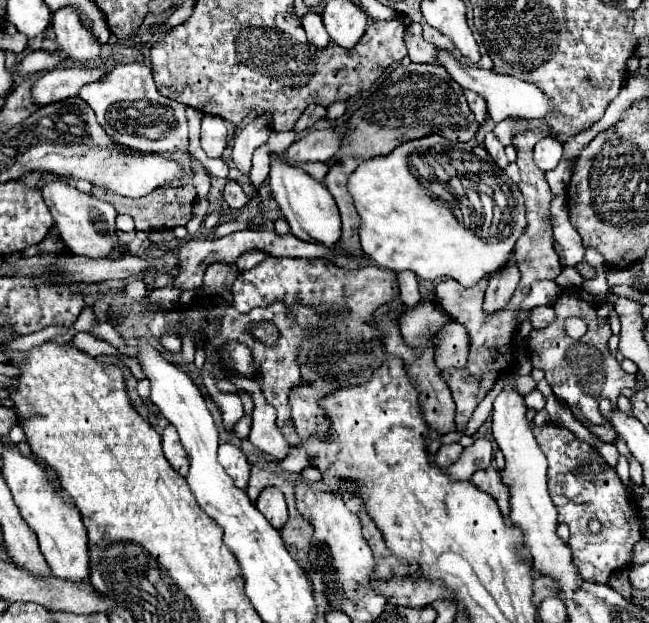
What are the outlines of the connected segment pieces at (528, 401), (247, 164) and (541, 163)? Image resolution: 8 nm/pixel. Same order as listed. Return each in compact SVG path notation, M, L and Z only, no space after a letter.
M533 390L531 394L525 396L525 406L527 406L529 410L543 410L543 408L545 408L545 398L543 398L543 394L541 394L539 390Z
M257 116L253 118L237 136L235 136L235 144L233 144L233 162L241 172L249 172L251 168L251 156L253 150L259 148L261 144L267 142L271 134L269 128L269 118L267 116Z
M549 136L549 138L539 140L535 144L533 152L535 152L535 164L543 172L547 172L547 170L551 170L551 168L555 168L559 164L559 160L563 156L563 146L561 146L561 142L557 138Z

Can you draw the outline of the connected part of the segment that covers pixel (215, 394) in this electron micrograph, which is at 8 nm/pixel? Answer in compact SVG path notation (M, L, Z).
M216 387L208 393L213 401L220 407L222 413L223 425L226 430L232 431L236 422L243 416L243 404L237 394L223 393Z

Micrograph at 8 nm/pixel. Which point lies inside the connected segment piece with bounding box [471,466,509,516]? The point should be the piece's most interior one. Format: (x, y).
(489, 480)

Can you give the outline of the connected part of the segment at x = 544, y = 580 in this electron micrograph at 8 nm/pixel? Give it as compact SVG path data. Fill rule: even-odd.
M535 576L533 582L533 592L535 592L535 604L539 604L541 600L545 600L547 596L559 596L561 592L557 592L557 584L555 580L551 580L549 576Z

